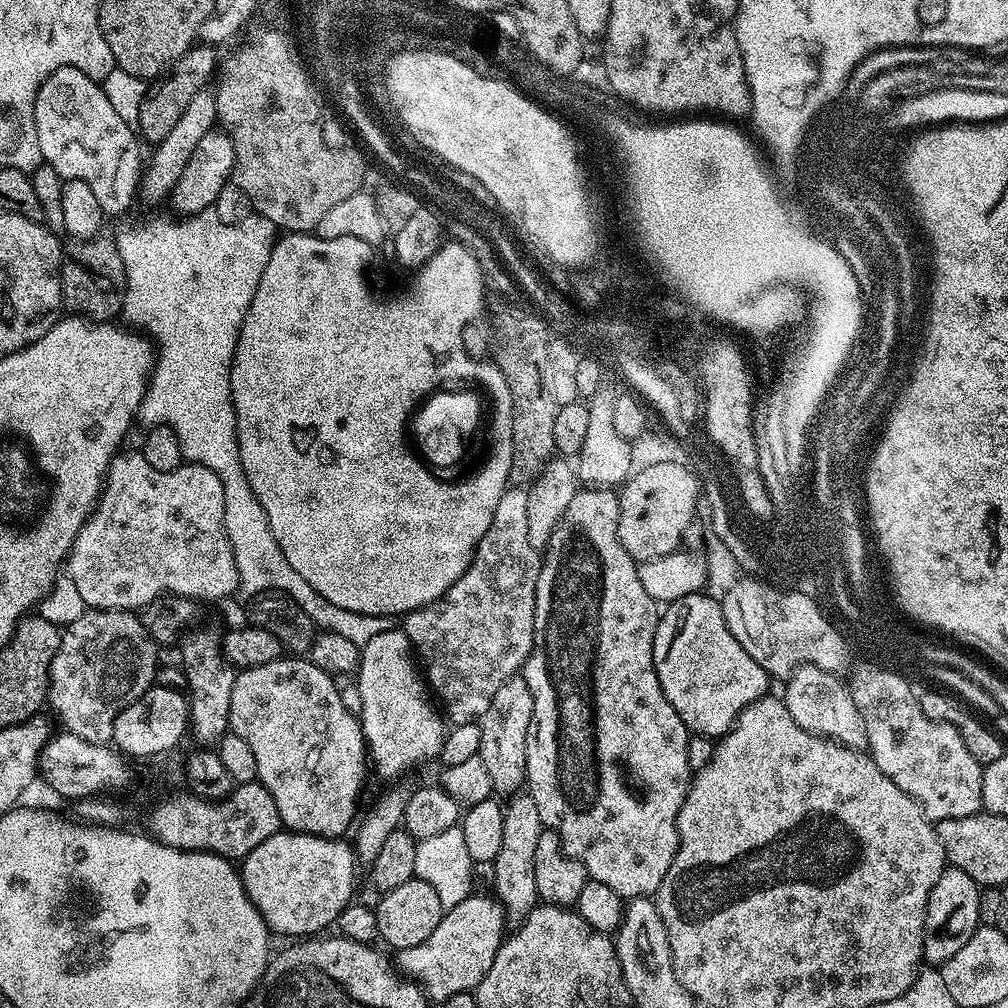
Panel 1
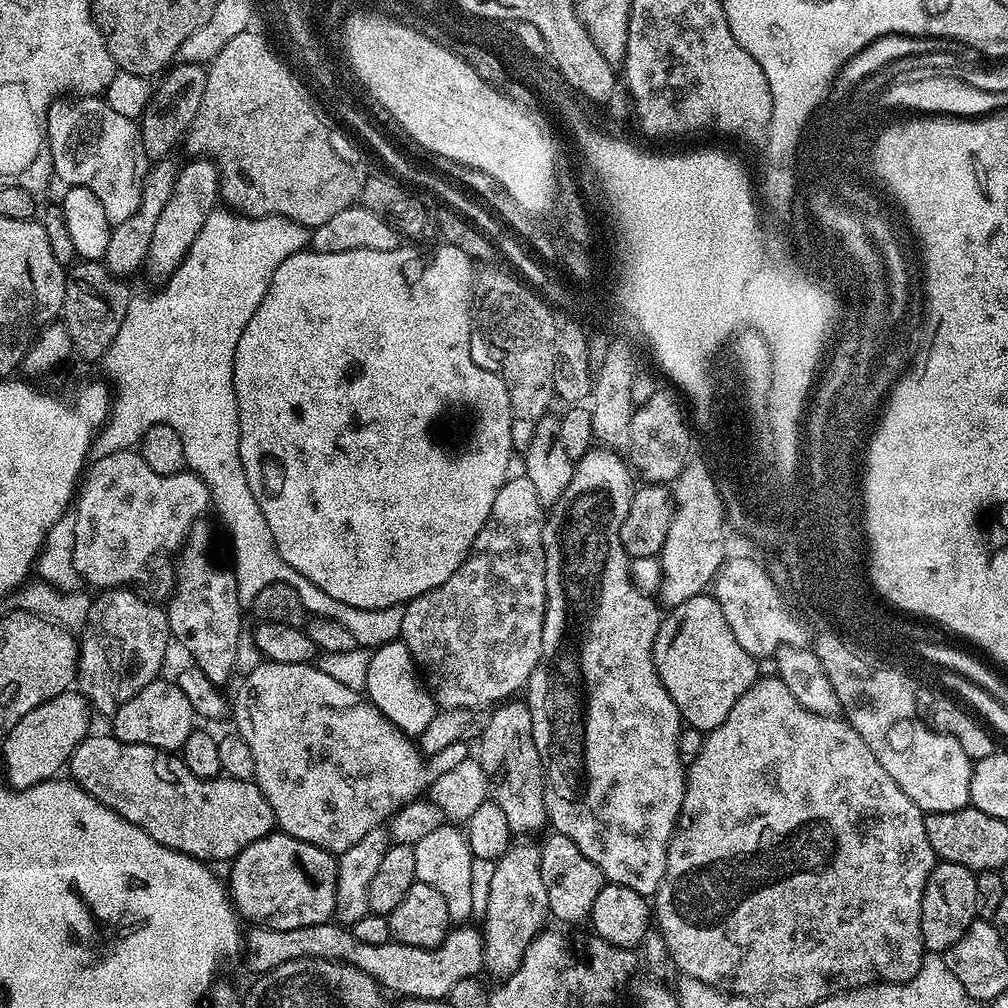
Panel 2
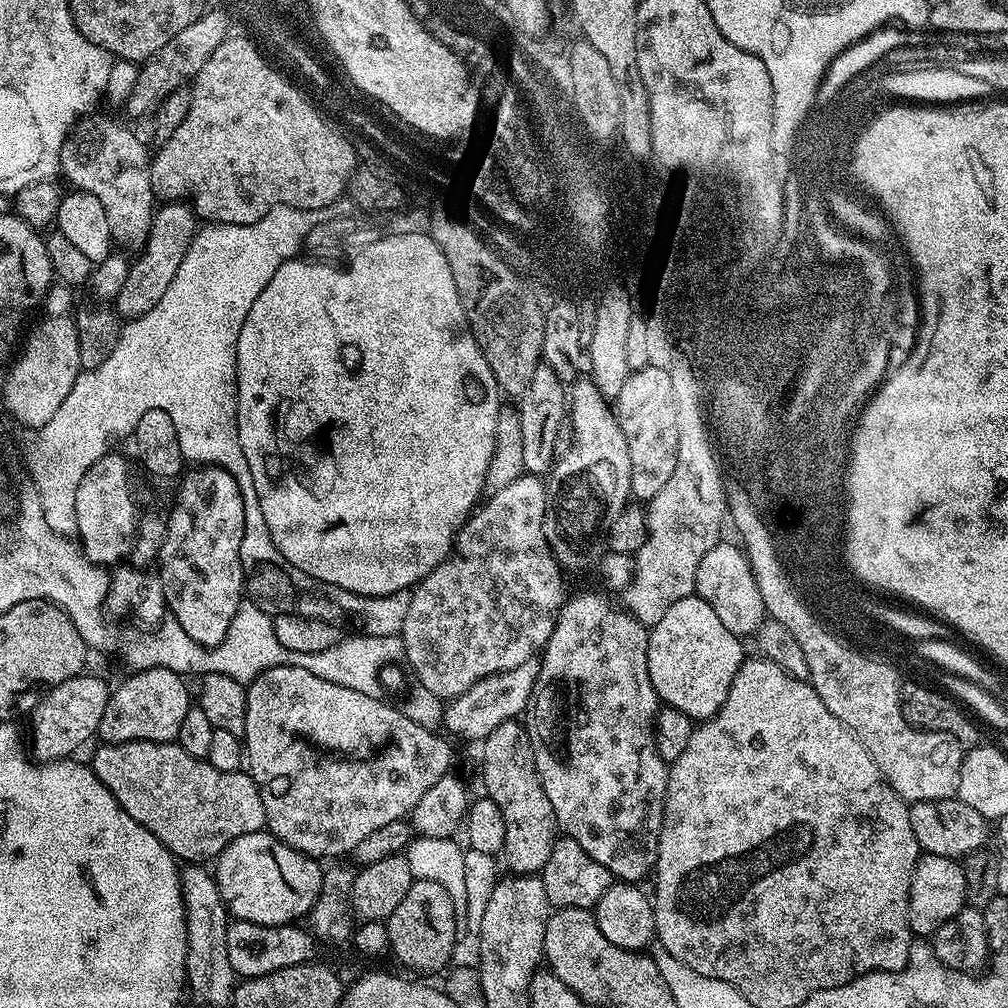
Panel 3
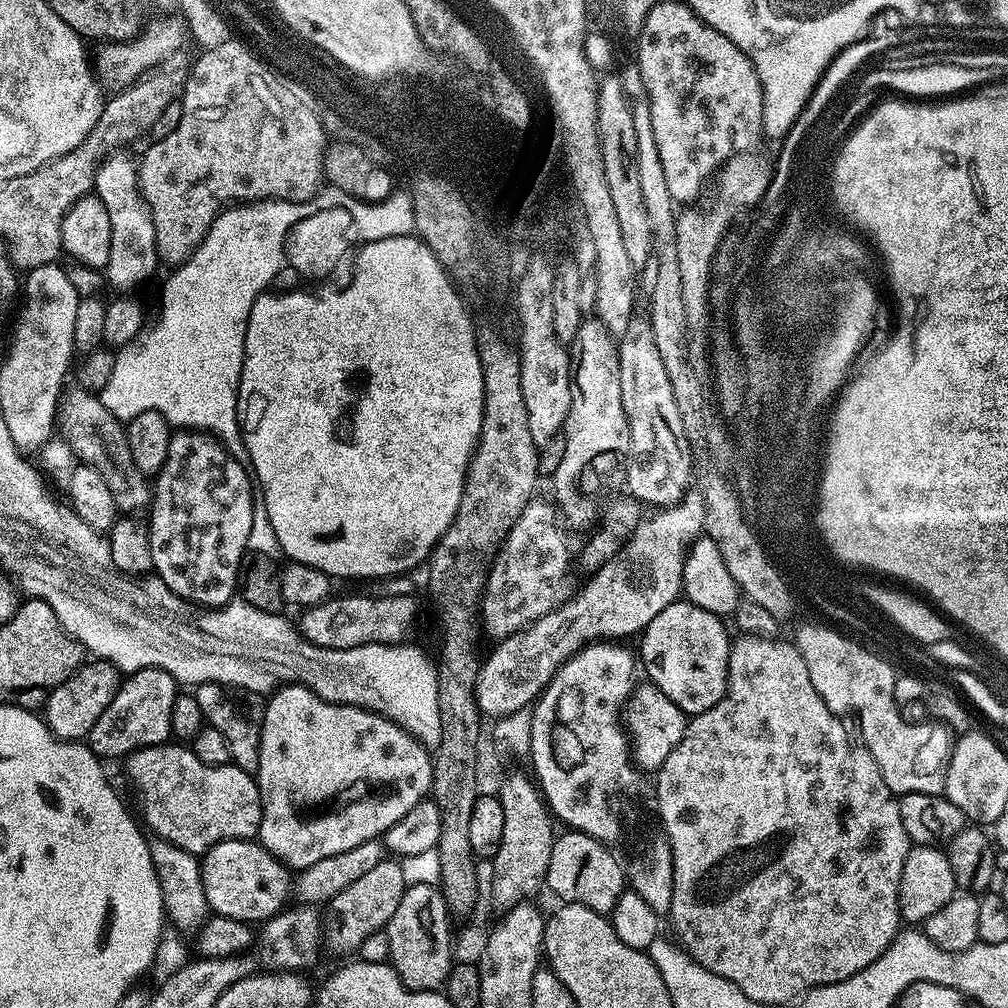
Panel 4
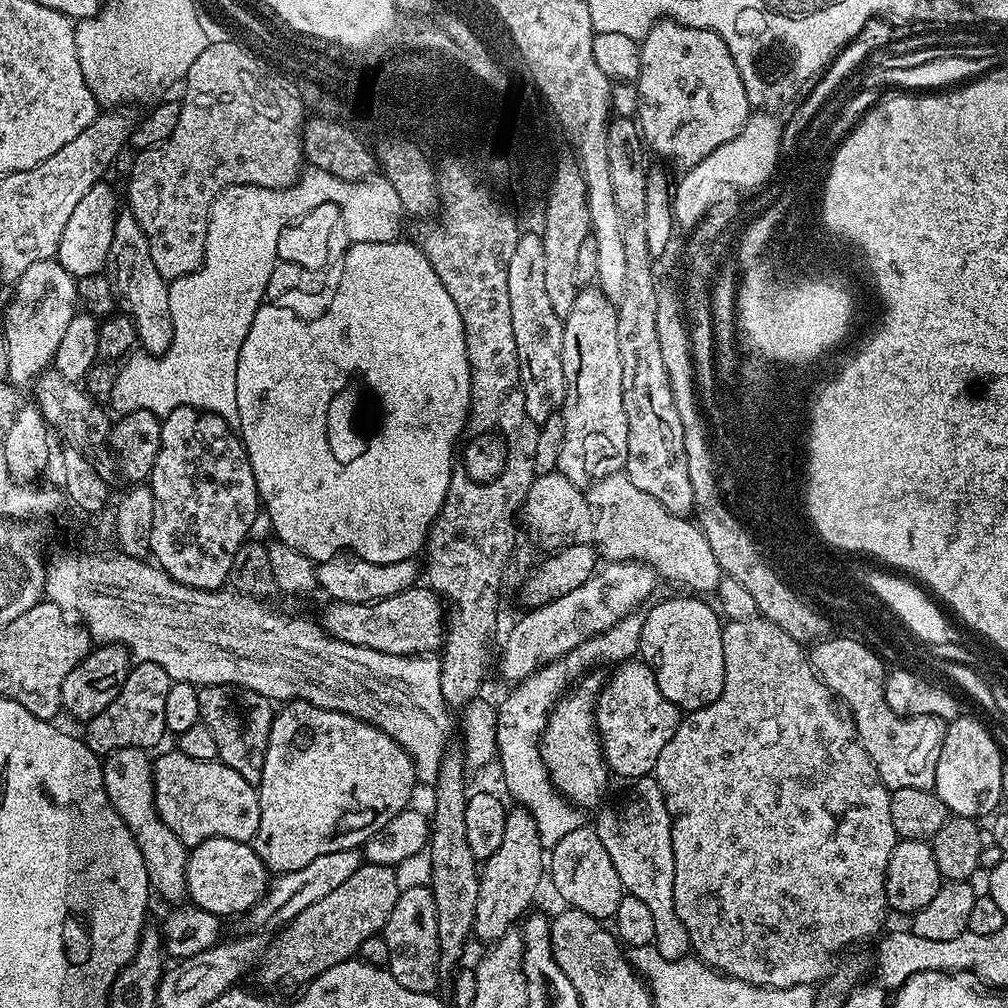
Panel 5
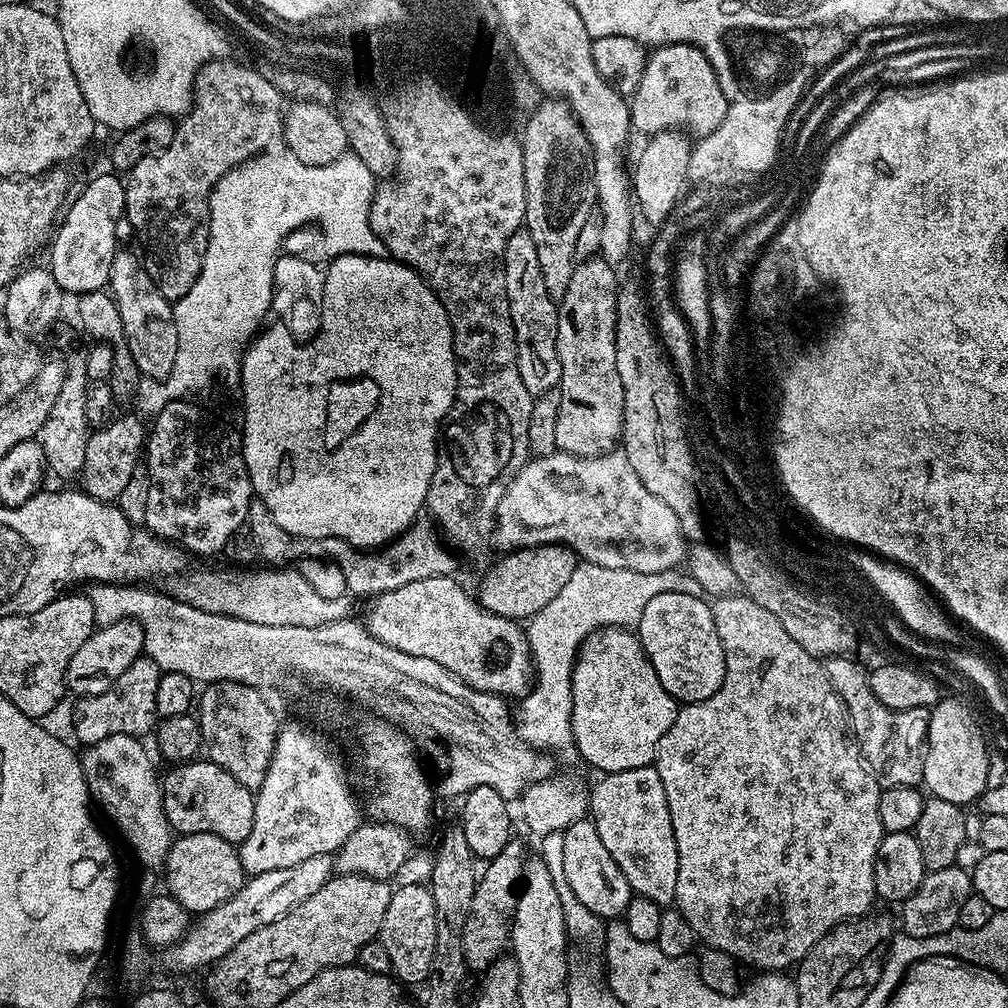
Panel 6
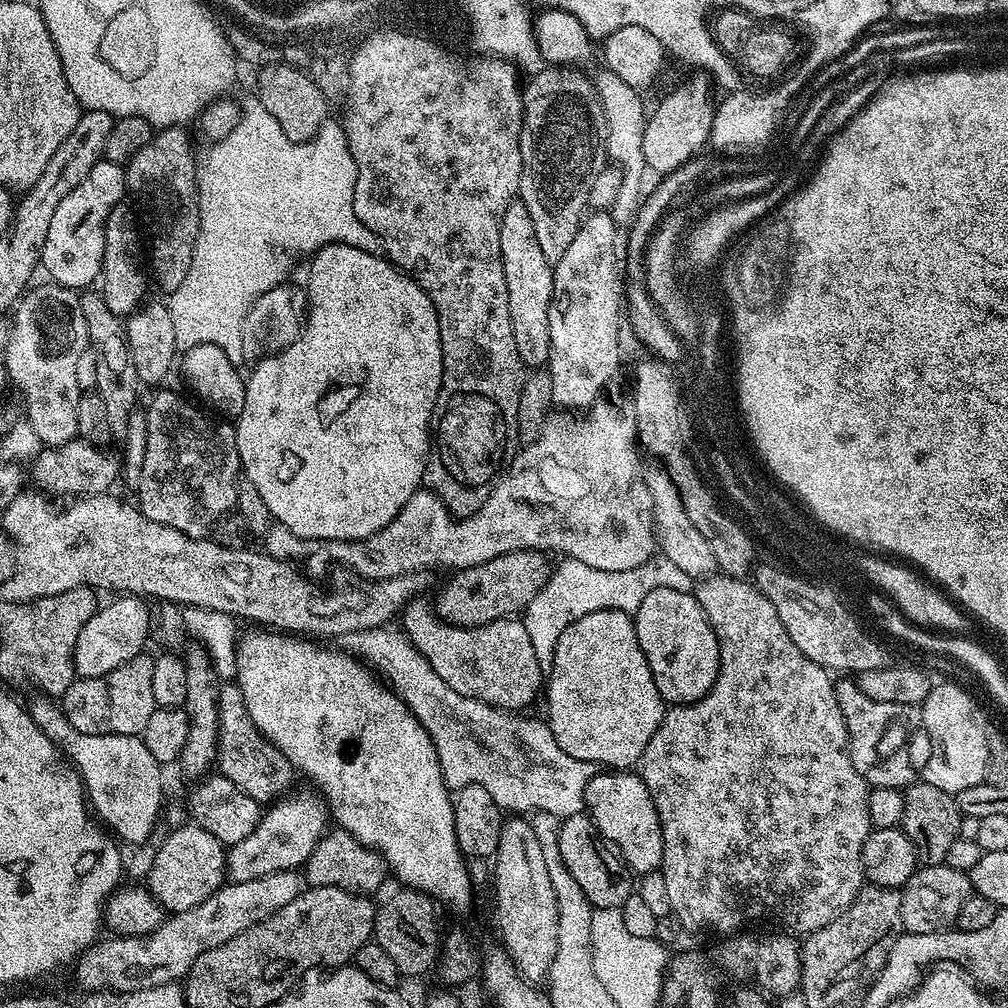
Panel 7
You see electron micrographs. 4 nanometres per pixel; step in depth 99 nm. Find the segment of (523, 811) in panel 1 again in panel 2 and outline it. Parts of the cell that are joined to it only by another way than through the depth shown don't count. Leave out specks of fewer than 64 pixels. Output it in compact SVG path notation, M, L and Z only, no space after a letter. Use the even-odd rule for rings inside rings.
M513 842L500 855L500 859L491 865L492 877L488 880L488 901L484 904L484 967L485 973L503 978L516 970L526 954L526 946L545 927L544 919L549 919L548 899L546 898L546 885L542 883L540 873L540 844L519 844Z

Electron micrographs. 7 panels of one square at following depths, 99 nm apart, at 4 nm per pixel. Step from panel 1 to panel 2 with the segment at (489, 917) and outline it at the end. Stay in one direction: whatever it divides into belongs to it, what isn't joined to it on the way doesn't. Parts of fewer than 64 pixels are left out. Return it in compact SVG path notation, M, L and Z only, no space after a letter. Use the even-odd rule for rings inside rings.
M339 922L318 926L298 926L298 930L274 930L252 926L247 929L242 945L242 960L248 963L252 974L263 974L286 962L314 958L337 960L350 964L370 974L385 993L397 992L397 997L409 1000L444 1000L454 985L472 977L479 977L484 967L484 933L479 927L471 928L464 922L453 927L443 942L436 948L406 946L393 939L382 946L358 942L351 927Z

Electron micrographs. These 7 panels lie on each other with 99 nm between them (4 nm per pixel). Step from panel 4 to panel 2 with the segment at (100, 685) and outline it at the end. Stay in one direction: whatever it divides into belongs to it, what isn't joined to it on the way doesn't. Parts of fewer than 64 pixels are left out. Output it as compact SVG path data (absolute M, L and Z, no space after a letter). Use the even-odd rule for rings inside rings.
M76 690L58 694L42 702L42 706L34 706L34 710L30 710L30 714L26 714L26 718L22 718L22 722L18 722L18 726L3 737L3 779L17 790L53 779L59 773L56 771L67 765L74 750L90 734L88 723L92 720L91 715L88 699Z

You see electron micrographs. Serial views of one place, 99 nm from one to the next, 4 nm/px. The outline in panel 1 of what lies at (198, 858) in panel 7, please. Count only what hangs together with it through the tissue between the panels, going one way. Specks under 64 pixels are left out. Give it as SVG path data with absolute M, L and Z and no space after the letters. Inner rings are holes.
M281 830L274 833L262 846L254 846L250 854L246 854L238 871L244 883L250 902L260 911L260 917L273 933L288 938L312 938L323 928L332 928L336 919L353 903L352 887L356 884L356 868L358 861L351 843L343 844L340 838L311 836L305 832Z

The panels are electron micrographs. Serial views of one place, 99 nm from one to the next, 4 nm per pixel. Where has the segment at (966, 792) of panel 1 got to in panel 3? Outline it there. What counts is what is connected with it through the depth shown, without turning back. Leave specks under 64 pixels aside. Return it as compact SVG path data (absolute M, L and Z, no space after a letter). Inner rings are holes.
M772 544L763 545L760 552L747 553L748 565L752 567L752 573L756 579L756 585L758 590L762 594L762 602L764 603L764 611L771 619L782 622L782 626L786 626L786 630L790 630L790 635L798 641L798 647L802 649L802 655L806 657L806 666L808 667L807 681L811 684L813 690L818 694L818 698L822 698L822 702L826 702L826 710L830 710L830 714L834 714L834 718L838 718L838 722L842 722L851 732L855 734L862 742L862 746L866 746L866 750L870 754L870 758L874 758L874 762L878 766L878 770L888 780L893 790L899 794L906 802L915 802L917 800L951 800L956 796L956 787L958 786L958 774L960 773L960 767L964 761L965 749L957 742L950 734L942 734L941 732L925 732L922 728L916 728L913 724L909 724L907 718L902 714L902 706L900 705L900 697L902 695L902 683L900 684L899 671L895 667L886 668L880 667L880 664L868 663L868 660L862 660L859 656L852 655L852 652L844 651L844 648L840 647L840 644L836 644L836 641L832 640L832 635L828 632L827 627L803 604L805 601L802 599L801 593L797 591L792 584L788 581L788 576L784 573L786 570L785 561L779 560L777 556L772 556Z

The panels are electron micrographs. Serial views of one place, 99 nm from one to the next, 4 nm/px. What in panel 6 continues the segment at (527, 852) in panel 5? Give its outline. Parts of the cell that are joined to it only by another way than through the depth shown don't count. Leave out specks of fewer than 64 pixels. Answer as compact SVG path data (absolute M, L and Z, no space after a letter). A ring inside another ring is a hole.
M510 842L502 850L502 854L498 854L483 865L476 881L474 902L470 902L468 907L466 924L461 936L464 963L469 969L488 969L493 962L501 959L503 952L500 951L503 948L505 951L509 947L512 914L516 909L518 885L522 880L525 859L526 853L516 845L516 842Z

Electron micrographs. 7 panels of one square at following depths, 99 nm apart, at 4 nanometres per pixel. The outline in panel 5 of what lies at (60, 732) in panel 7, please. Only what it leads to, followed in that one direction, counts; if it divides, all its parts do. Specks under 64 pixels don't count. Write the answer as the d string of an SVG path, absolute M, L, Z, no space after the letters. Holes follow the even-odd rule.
M143 748L109 752L102 760L104 789L113 810L120 815L122 822L126 822L138 850L142 850L142 862L146 866L151 891L169 905L180 906L188 900L186 862L190 848L180 841L170 826L166 826L166 822L162 822L158 814L152 781L153 761L150 756L148 760L148 756L149 753Z

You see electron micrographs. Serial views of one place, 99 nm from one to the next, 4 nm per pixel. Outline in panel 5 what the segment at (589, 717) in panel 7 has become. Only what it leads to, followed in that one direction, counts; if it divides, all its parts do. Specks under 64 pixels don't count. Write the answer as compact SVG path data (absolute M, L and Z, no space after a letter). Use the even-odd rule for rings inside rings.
M628 658L620 664L612 672L612 677L609 680L603 681L600 689L600 695L596 698L596 733L600 736L600 746L604 749L604 762L608 765L609 773L620 776L632 776L631 778L639 778L644 776L652 776L656 771L656 763L658 762L658 754L662 754L662 746L666 746L666 742L670 742L670 738L674 738L674 730L678 730L682 719L681 709L677 708L674 702L670 702L666 698L666 694L662 694L662 690L658 690L658 682L654 678L652 668L649 664L645 664L643 659Z

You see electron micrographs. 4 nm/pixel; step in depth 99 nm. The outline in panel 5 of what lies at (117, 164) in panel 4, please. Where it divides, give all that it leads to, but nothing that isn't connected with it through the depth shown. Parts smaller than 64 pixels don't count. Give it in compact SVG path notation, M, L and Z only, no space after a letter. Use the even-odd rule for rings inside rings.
M120 210L116 213L106 275L112 281L112 289L123 315L129 316L134 322L139 351L149 354L167 352L174 338L174 322L170 318L168 297L169 281L158 274L158 266L154 266L154 258L150 258L150 246L146 246L146 234L142 234L142 226L138 226L130 211Z

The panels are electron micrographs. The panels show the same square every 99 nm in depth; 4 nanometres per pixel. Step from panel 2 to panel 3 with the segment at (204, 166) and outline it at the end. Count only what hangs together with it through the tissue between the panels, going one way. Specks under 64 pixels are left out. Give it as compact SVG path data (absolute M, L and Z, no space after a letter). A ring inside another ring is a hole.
M164 202L152 213L152 225L148 231L148 240L139 249L137 260L130 263L130 274L126 274L126 282L122 290L118 290L114 308L121 317L135 318L146 314L146 310L154 310L158 302L162 302L162 294L166 294L166 286L174 282L174 274L178 274L178 266L182 266L184 255L192 244L192 237L198 231L198 217L191 207L184 202Z

